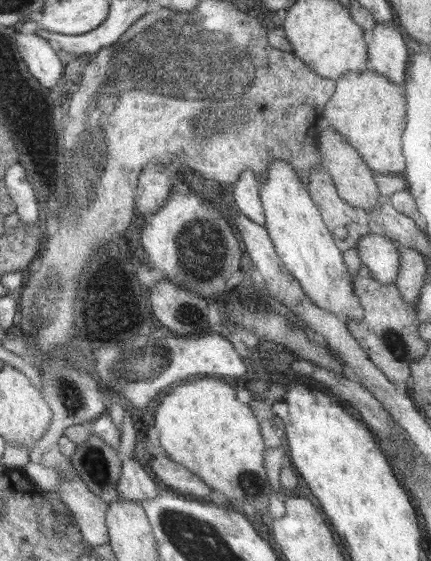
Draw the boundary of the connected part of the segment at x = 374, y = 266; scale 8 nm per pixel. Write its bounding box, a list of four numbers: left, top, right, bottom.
[358,231,402,285]

